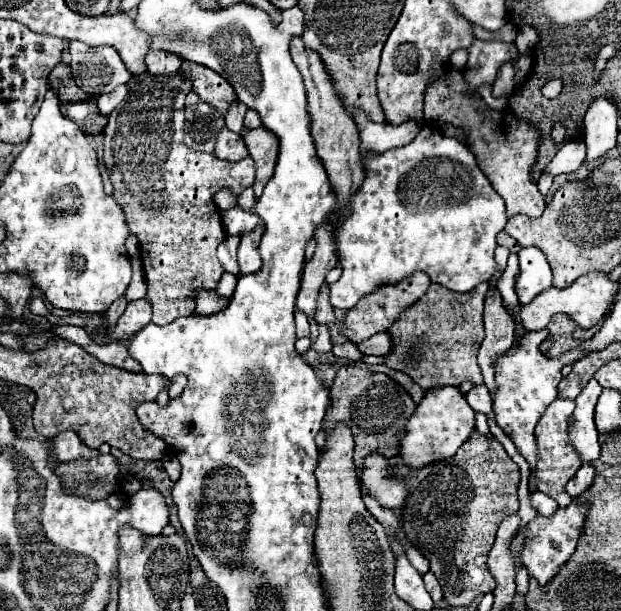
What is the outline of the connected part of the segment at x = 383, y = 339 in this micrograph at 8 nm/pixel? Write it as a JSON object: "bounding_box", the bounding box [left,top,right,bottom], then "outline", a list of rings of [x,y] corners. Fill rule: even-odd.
{"bounding_box":[357,331,393,355],"outline":[[[385,331],[385,333],[377,333],[369,339],[365,339],[357,347],[363,355],[387,355],[389,349],[393,349],[393,343],[391,343],[391,335]]]}

